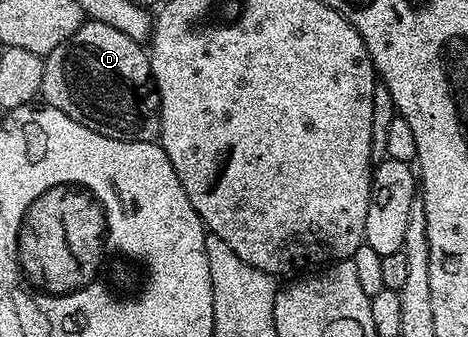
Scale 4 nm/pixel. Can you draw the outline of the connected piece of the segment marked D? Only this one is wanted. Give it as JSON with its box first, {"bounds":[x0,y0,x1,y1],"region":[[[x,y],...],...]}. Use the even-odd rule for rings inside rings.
{"bounds":[40,19,162,142],"region":[[[87,19],[80,30],[68,38],[68,42],[56,46],[56,50],[44,57],[44,82],[40,96],[49,107],[59,108],[68,114],[68,118],[80,122],[80,126],[88,126],[88,130],[108,138],[154,142],[162,135],[160,98],[154,77],[150,75],[147,49],[139,41],[128,38],[128,34],[115,30],[113,26],[104,26],[104,22]]]}

